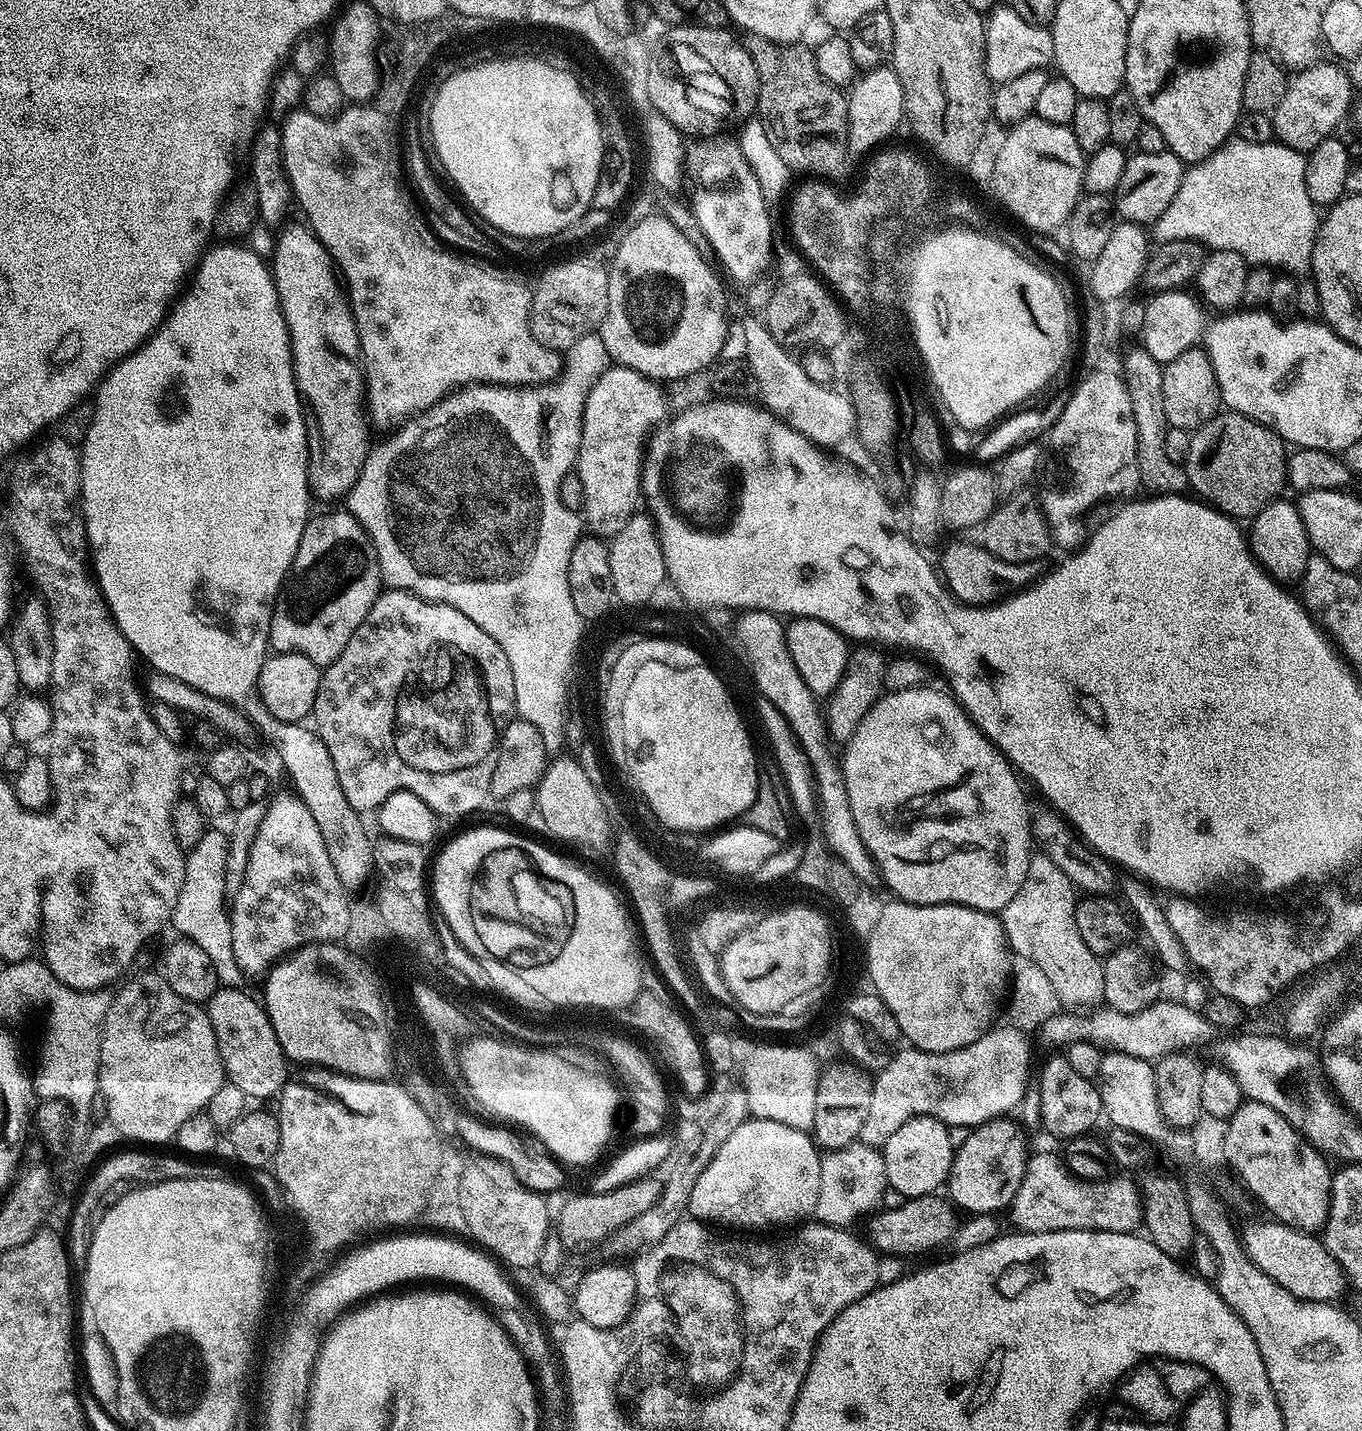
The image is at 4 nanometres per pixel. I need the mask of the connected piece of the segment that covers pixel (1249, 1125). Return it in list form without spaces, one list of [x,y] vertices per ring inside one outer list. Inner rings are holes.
[[[1245,1099],[1240,1109],[1226,1121],[1228,1129],[1224,1132],[1224,1156],[1228,1164],[1236,1168],[1240,1180],[1252,1191],[1252,1196],[1265,1208],[1267,1215],[1273,1220],[1291,1228],[1299,1228],[1302,1232],[1319,1233],[1328,1220],[1330,1198],[1332,1197],[1333,1169],[1328,1169],[1329,1161],[1323,1152],[1319,1152],[1309,1140],[1278,1110],[1266,1106],[1262,1102]]]

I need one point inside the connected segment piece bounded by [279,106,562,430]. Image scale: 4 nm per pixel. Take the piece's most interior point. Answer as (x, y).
(431, 323)

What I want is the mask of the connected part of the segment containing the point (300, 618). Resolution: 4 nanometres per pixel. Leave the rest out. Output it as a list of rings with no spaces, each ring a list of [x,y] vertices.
[[[324,512],[321,516],[313,515],[308,525],[302,530],[302,542],[298,542],[298,554],[280,593],[276,596],[276,605],[272,607],[272,621],[268,631],[268,642],[273,653],[297,652],[310,662],[321,666],[332,664],[346,650],[354,630],[362,626],[362,618],[370,614],[370,606],[380,597],[382,581],[380,578],[380,559],[376,547],[368,532],[357,522],[352,513]]]

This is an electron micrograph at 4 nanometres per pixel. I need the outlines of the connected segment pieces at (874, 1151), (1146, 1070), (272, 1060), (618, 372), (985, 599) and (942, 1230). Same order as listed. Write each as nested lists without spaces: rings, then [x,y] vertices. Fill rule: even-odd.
[[[859,1140],[852,1143],[850,1147],[835,1149],[822,1158],[820,1192],[813,1215],[819,1223],[832,1227],[849,1227],[856,1216],[867,1215],[881,1205],[881,1194],[887,1188],[887,1183],[883,1151],[875,1145]]]
[[[1108,1050],[1100,1060],[1098,1087],[1104,1116],[1114,1128],[1130,1130],[1141,1141],[1157,1144],[1166,1155],[1180,1164],[1188,1164],[1196,1152],[1196,1140],[1187,1128],[1175,1128],[1164,1120],[1162,1106],[1158,1102],[1158,1090],[1154,1086],[1154,1067],[1149,1061],[1134,1058],[1125,1052]]]
[[[219,987],[206,1002],[210,1026],[214,1026],[214,1038],[218,1042],[218,1054],[222,1058],[227,1083],[238,1086],[242,1094],[253,1101],[275,1097],[290,1079],[290,1061],[270,1026],[263,1003],[256,1000],[244,988]]]
[[[609,366],[602,374],[602,378],[592,383],[592,388],[588,392],[582,418],[580,453],[576,455],[574,471],[582,478],[582,486],[586,489],[586,502],[582,516],[587,527],[595,535],[607,538],[616,536],[618,530],[622,530],[622,526],[626,526],[626,522],[630,522],[630,518],[637,515],[636,503],[641,503],[642,500],[646,445],[650,440],[648,435],[660,423],[663,425],[669,419],[668,400],[660,388],[663,387],[657,381],[652,380],[649,376],[643,376],[638,370]]]
[[[956,540],[944,548],[938,568],[949,592],[963,604],[991,604],[1003,597],[1006,590],[1019,590],[1041,575],[1039,563],[1015,564],[1006,562],[985,550],[983,544]],[[1008,588],[1008,589],[1004,589]]]
[[[933,1194],[905,1199],[902,1206],[884,1208],[869,1215],[866,1221],[868,1221],[867,1243],[875,1248],[877,1253],[909,1258],[908,1256],[916,1256],[919,1252],[928,1252],[939,1244],[947,1245],[956,1229],[958,1212],[943,1195]]]

